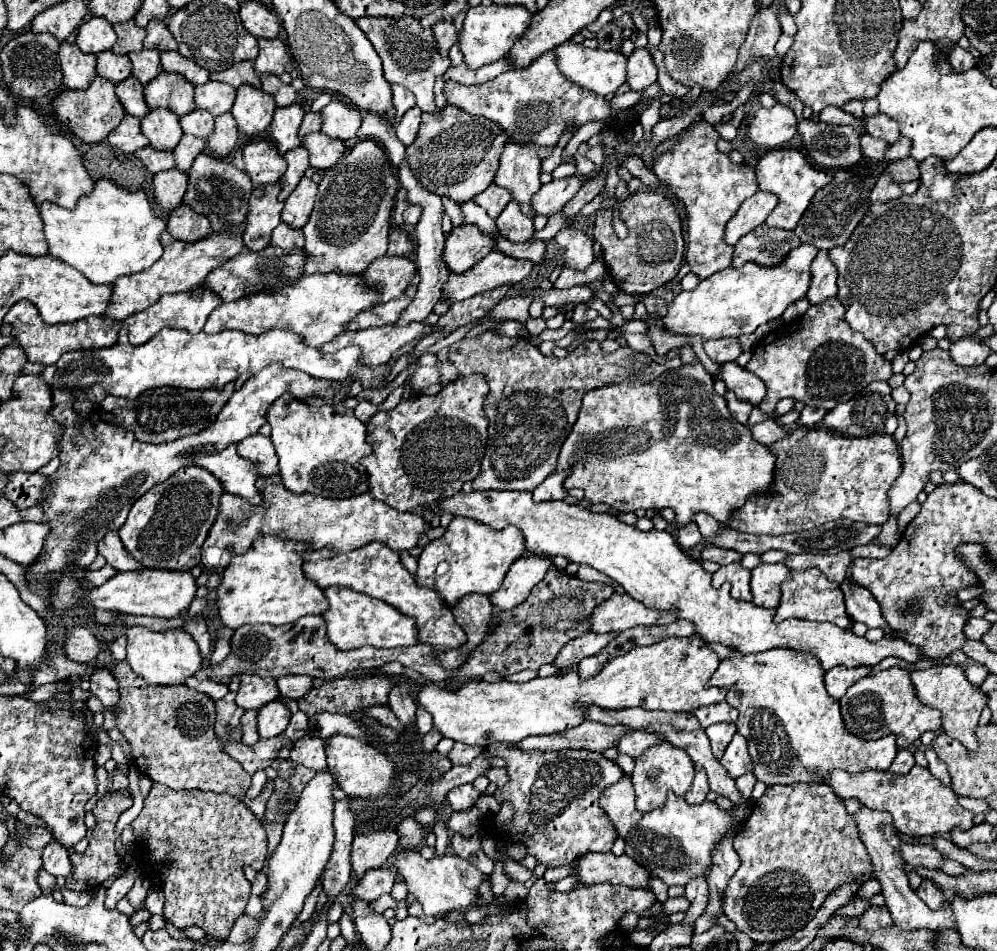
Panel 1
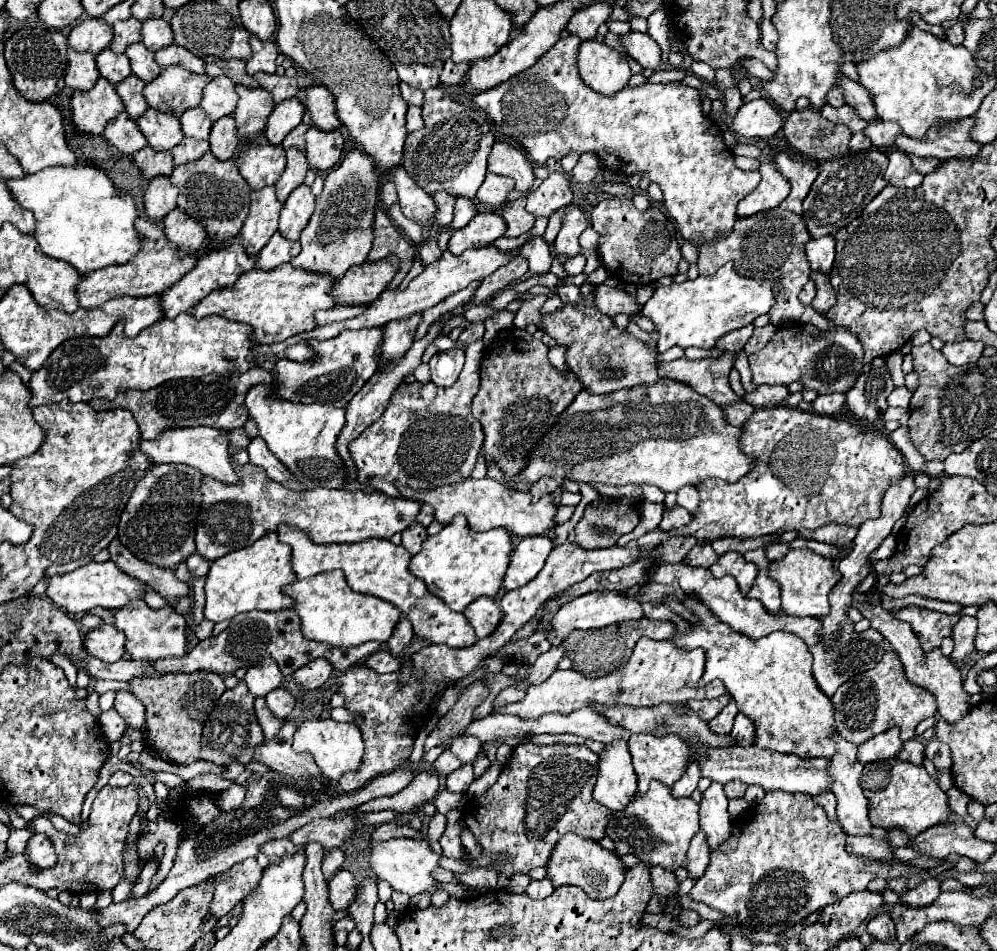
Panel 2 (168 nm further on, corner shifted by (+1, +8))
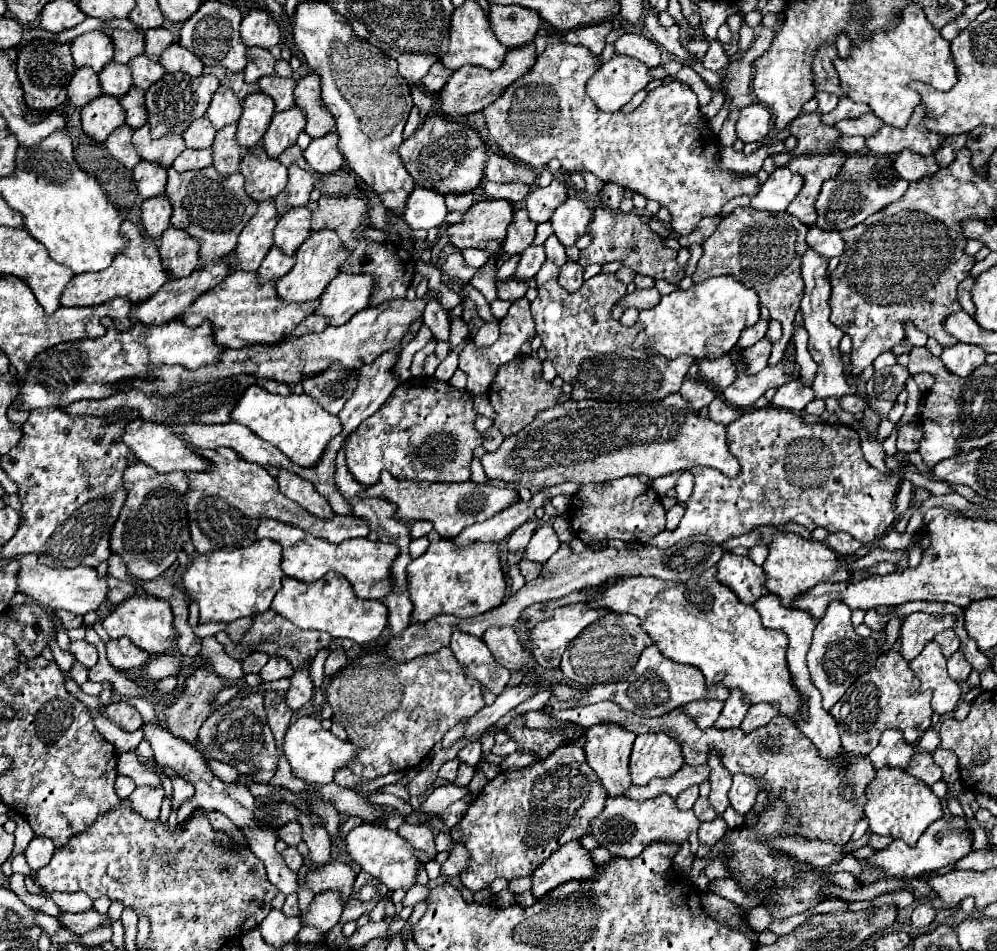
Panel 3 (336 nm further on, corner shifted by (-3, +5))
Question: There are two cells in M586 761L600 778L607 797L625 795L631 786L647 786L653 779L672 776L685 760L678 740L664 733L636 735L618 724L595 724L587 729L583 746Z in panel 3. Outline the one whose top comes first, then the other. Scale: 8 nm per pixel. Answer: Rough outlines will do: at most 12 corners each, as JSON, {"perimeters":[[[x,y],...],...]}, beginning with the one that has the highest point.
{"perimeters":[[[618,724],[587,729],[586,761],[607,797],[633,786],[636,736]],[[639,734],[633,786],[672,776],[685,760],[678,740]]]}

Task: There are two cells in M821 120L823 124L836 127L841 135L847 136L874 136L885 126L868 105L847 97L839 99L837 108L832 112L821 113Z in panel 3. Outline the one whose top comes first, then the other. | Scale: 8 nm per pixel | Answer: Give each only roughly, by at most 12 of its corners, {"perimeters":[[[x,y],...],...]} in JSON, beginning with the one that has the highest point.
{"perimeters":[[[846,97],[832,112],[821,113],[823,124],[835,127],[870,111],[868,105]],[[871,111],[835,125],[841,135],[874,136],[885,123]]]}

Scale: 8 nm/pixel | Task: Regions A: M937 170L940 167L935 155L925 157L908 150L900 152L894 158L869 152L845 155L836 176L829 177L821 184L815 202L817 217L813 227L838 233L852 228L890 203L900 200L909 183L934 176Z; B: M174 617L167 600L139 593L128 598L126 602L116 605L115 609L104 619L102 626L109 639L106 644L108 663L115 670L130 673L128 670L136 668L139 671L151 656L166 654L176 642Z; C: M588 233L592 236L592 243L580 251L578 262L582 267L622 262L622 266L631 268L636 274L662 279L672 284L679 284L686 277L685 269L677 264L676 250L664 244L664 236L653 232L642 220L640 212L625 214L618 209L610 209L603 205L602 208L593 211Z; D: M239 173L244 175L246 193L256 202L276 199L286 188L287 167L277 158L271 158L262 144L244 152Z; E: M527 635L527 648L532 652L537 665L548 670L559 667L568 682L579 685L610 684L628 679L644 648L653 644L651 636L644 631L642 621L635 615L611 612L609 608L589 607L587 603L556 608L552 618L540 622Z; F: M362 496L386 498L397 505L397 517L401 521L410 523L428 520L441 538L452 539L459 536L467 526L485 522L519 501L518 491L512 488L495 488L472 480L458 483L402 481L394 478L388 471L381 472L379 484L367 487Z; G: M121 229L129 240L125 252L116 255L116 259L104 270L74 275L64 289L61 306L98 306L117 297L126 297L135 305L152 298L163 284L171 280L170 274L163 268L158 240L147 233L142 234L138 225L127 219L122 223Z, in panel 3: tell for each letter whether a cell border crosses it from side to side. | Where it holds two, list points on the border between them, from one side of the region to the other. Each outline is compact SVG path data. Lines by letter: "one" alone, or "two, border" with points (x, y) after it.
A: two, border (892, 158), (893, 167), (908, 183)
B: two, border (109, 639), (121, 636), (128, 637), (149, 656)
C: one
D: one
E: two, border (610, 610), (606, 615), (590, 623), (567, 644), (561, 656), (559, 667)
F: one
G: one

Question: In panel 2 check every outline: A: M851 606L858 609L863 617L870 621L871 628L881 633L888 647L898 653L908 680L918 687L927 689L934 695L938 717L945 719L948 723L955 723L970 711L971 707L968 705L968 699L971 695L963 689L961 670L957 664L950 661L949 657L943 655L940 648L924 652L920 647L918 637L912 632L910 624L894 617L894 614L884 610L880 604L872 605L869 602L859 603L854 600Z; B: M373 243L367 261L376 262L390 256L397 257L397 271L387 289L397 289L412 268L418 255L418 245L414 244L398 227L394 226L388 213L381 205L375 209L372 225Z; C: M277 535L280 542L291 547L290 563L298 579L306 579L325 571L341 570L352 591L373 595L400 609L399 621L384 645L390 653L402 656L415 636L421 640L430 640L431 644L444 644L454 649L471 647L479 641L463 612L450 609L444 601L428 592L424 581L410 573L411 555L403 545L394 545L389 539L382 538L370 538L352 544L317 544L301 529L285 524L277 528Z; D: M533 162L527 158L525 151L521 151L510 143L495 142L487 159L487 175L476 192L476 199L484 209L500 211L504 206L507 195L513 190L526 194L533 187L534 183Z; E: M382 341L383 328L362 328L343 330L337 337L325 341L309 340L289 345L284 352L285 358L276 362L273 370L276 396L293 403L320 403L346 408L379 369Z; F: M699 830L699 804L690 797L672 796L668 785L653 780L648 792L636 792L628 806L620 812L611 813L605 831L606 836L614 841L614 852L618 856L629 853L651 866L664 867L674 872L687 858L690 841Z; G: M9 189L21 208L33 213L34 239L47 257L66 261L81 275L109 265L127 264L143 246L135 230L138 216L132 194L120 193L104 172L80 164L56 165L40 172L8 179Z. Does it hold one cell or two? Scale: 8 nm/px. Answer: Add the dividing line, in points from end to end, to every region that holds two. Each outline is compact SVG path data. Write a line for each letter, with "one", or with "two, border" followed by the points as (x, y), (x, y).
A: one
B: one
C: two, border (401, 613), (403, 612), (408, 617), (415, 635)
D: two, border (487, 173), (491, 172), (508, 176), (514, 182), (515, 188)
E: two, border (307, 342), (306, 344), (312, 351), (311, 360), (298, 361), (285, 358)
F: one
G: one

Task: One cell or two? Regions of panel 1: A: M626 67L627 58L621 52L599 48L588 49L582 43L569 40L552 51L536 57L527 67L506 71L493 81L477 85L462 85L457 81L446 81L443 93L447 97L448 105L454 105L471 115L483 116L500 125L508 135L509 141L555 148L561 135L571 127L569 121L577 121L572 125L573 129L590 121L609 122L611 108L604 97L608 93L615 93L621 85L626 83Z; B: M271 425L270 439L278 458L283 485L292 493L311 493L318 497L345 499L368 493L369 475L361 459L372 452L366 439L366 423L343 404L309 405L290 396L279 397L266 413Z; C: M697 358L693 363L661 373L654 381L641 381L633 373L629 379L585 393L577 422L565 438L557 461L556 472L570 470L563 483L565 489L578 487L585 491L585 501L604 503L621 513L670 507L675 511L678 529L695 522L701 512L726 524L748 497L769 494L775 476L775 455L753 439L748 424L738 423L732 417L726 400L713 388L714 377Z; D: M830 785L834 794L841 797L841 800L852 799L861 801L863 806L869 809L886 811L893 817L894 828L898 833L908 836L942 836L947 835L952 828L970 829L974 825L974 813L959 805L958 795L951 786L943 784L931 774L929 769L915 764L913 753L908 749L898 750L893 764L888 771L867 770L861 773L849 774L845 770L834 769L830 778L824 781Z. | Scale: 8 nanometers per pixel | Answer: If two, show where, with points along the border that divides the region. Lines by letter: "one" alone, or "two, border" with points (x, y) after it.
A: two, border (553, 51), (556, 66), (566, 78), (582, 88), (603, 97)
B: one
C: one
D: two, border (915, 765), (902, 774), (894, 774), (888, 769)

